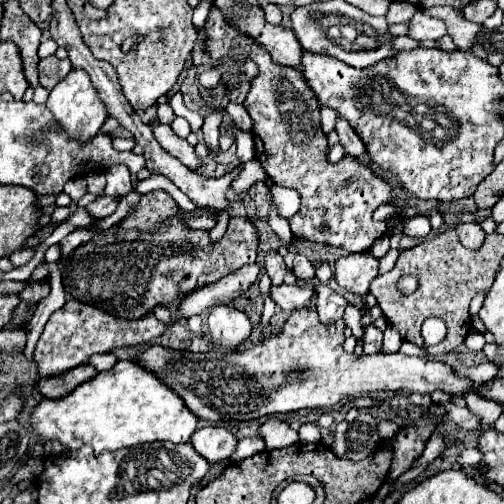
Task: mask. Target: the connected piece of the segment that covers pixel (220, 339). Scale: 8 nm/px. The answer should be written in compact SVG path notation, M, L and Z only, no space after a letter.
M232 306L212 308L208 316L208 328L214 342L232 350L236 350L252 332L248 316Z

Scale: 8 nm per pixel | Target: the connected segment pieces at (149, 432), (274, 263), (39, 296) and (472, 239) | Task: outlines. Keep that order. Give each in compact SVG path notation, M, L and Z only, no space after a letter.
M116 348L114 352L124 352L123 359L112 370L100 372L96 378L80 384L72 394L48 400L44 398L32 414L32 426L42 438L58 438L64 448L76 450L82 444L94 448L94 454L104 450L120 450L138 446L144 442L164 442L184 444L194 434L198 418L186 408L184 400L168 388L154 372L140 366L136 358L143 351L134 348Z
M270 250L270 252L266 254L264 272L270 276L272 286L280 286L280 284L284 282L284 274L288 272L288 268L286 268L286 264L284 264L284 258L282 258L276 250Z
M32 282L33 285L28 285L22 292L19 293L21 301L25 302L40 302L48 296L50 292L49 284L41 284Z
M470 222L470 224L460 224L460 226L456 228L456 232L458 232L460 242L462 242L468 250L476 250L476 248L480 248L480 244L484 244L484 232L482 232L482 226L480 226L480 224L474 224L474 222Z

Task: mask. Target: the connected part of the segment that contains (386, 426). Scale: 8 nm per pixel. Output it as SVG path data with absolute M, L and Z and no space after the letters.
M384 420L384 422L378 424L378 432L380 432L382 440L388 442L388 440L398 432L398 424L396 424L396 422L390 422L390 420Z

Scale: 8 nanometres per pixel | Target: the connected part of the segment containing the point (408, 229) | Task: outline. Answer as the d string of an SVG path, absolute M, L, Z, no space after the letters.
M414 216L414 218L404 218L402 234L410 238L426 238L432 232L430 220L426 216Z

